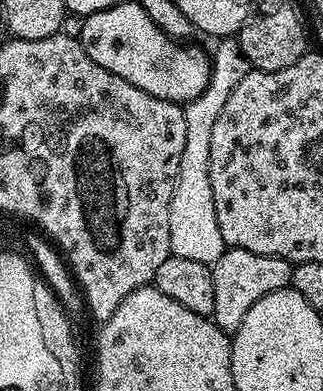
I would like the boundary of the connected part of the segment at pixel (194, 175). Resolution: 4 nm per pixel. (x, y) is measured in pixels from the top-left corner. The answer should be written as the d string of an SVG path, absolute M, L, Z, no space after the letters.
M230 36L222 38L211 50L209 83L195 100L184 103L187 140L183 140L183 156L179 160L177 183L169 209L169 249L175 256L187 256L187 260L215 263L221 259L227 247L219 232L219 220L215 216L215 200L211 196L211 128L227 104L227 96L235 92L239 80L250 72L250 64L240 41Z

